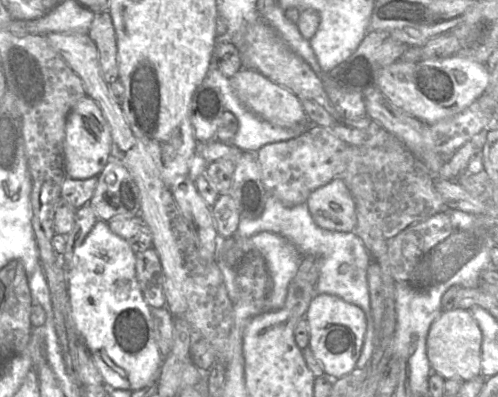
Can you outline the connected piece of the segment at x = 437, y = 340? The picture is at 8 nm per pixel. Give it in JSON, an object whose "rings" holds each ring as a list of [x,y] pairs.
{"rings":[[[453,308],[443,310],[431,324],[426,349],[432,371],[445,380],[456,378],[463,381],[481,375],[482,332],[468,310]]]}

